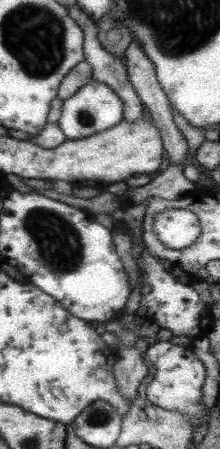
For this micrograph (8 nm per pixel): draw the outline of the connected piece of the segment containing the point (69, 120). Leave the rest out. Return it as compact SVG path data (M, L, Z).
M91 80L91 82L81 86L71 97L63 100L61 114L56 122L67 140L76 140L109 129L113 125L117 125L122 119L123 109L119 97L112 89L109 89L108 85Z

